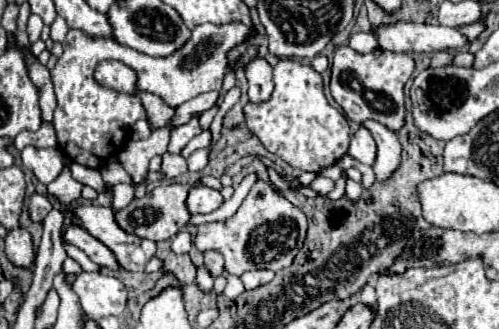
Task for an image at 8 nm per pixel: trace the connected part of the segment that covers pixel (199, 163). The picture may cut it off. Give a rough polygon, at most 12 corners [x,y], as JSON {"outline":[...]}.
{"outline":[[198,149],[190,155],[190,171],[208,165],[208,151]]}

